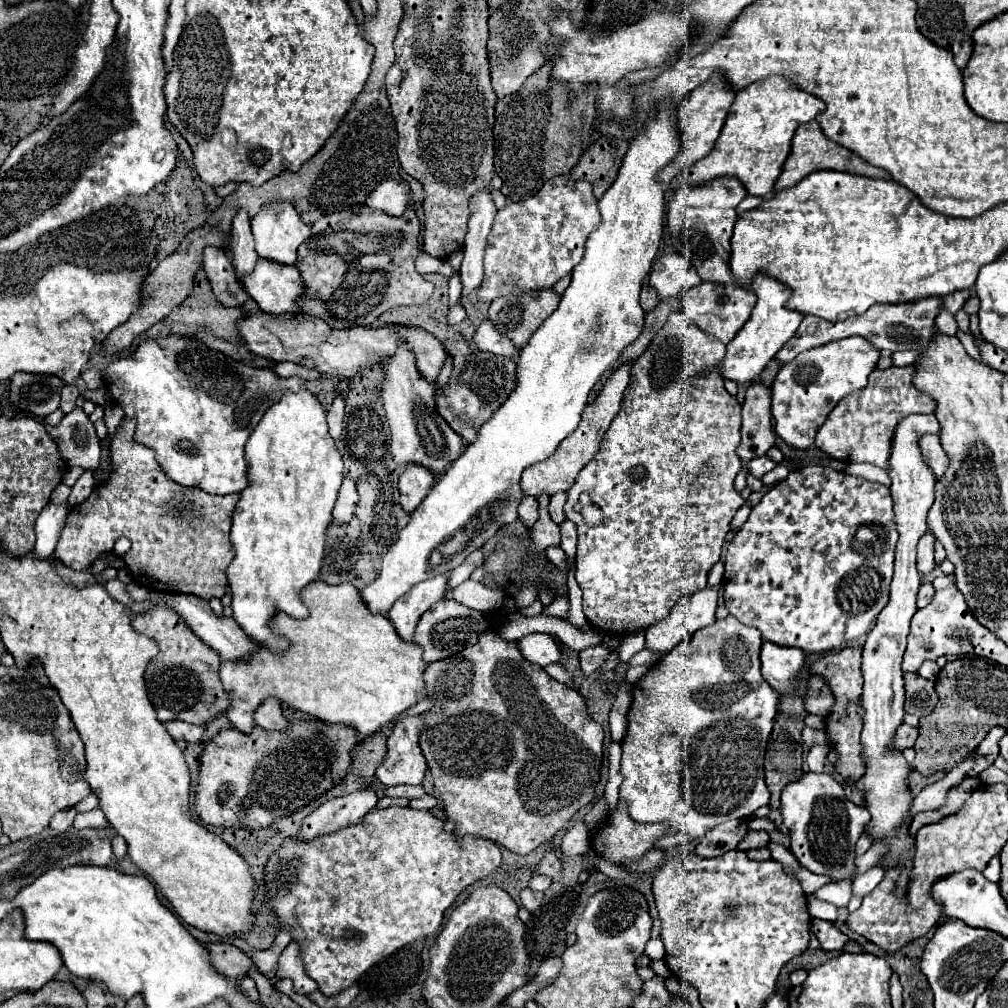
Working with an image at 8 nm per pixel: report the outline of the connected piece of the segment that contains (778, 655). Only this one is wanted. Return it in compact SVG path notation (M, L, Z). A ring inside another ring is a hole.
M763 642L763 650L761 650L763 678L781 696L797 692L803 668L805 668L803 650L783 648L771 642Z

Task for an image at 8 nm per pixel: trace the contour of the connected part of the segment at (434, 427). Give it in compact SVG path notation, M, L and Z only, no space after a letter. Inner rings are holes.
M401 342L397 352L381 362L381 370L383 378L379 382L379 392L391 430L391 454L395 462L401 466L415 462L423 464L435 474L443 474L451 466L451 462L459 458L463 440L451 430L451 426L447 426L443 416L437 412L435 388L421 376L415 364L415 352L405 342Z

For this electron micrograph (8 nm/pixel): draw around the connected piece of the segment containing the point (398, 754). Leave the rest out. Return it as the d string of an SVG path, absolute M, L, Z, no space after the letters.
M423 714L401 718L389 738L387 756L377 768L377 778L385 786L397 784L421 784L427 762L419 748L419 734L425 728Z

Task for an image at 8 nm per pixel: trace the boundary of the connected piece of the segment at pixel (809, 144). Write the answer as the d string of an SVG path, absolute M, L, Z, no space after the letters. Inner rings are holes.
M809 122L809 124L803 124L795 130L795 136L793 136L793 142L791 142L791 152L783 164L783 170L775 182L775 188L773 188L773 194L777 194L779 190L783 188L789 188L789 186L795 186L799 180L803 180L805 176L809 176L811 172L817 172L821 168L827 168L827 170L839 170L839 172L851 172L851 174L859 174L859 176L869 176L869 178L889 178L889 174L881 168L873 168L869 162L865 162L863 158L859 158L855 152L843 148L843 146L837 146L835 142L827 140L827 136L823 134L823 128L817 126L817 122Z

